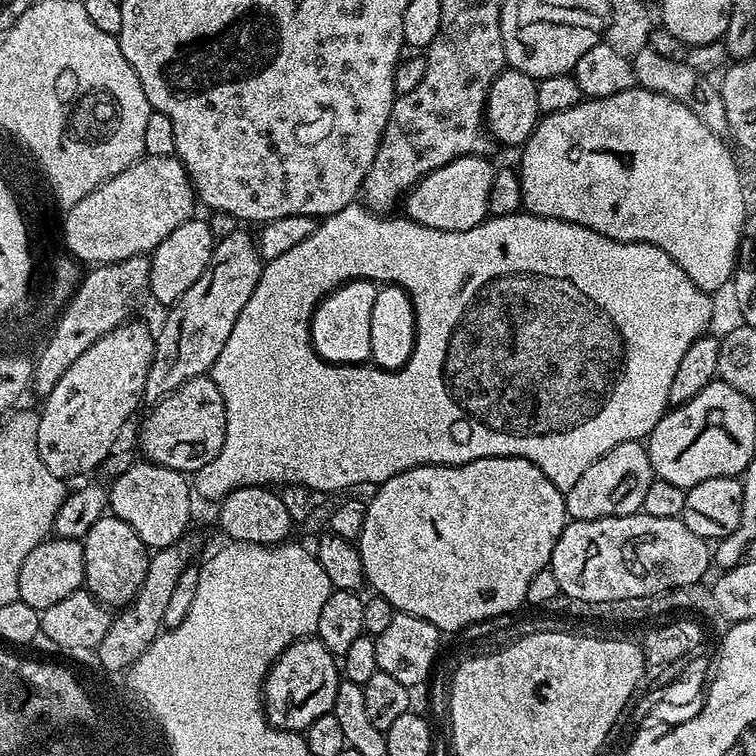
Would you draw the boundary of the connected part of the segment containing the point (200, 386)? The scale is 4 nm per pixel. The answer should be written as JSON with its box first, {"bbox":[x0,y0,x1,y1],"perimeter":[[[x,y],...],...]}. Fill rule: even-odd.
{"bbox":[140,375,226,474],"perimeter":[[[211,375],[190,378],[178,390],[147,409],[148,417],[140,424],[140,448],[145,461],[161,464],[175,472],[195,474],[222,450],[226,438],[226,406]]]}

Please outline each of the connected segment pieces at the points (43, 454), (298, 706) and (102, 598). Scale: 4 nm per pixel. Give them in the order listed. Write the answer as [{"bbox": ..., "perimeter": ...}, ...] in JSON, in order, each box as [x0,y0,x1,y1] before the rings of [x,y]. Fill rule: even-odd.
[{"bbox":[38,318,156,478],"perimeter":[[[136,318],[129,319],[119,324],[113,332],[98,338],[82,358],[74,361],[74,366],[58,378],[58,386],[54,386],[52,393],[43,401],[44,408],[39,409],[40,421],[38,422],[38,454],[42,462],[46,462],[46,470],[50,474],[61,478],[80,476],[83,472],[95,473],[100,463],[110,455],[116,440],[116,435],[124,428],[124,423],[136,412],[136,407],[141,407],[146,386],[146,374],[150,370],[152,355],[156,349],[153,329],[139,324]]]},{"bbox":[264,640,341,733],"perimeter":[[[295,640],[272,663],[268,677],[264,680],[264,716],[283,732],[303,733],[310,722],[314,722],[314,718],[322,718],[322,714],[331,712],[341,679],[337,657],[321,640]]]},{"bbox":[82,514,150,606],"perimeter":[[[105,514],[82,537],[84,545],[84,582],[87,591],[91,592],[101,604],[113,606],[131,605],[142,586],[142,578],[146,578],[146,566],[150,549],[134,534],[122,518]]]}]

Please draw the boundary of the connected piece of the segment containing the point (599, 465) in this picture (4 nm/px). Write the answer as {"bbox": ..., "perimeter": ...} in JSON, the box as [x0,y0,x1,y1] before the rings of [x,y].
{"bbox":[564,440,654,520],"perimeter":[[[639,440],[622,442],[598,458],[570,486],[564,508],[572,520],[601,520],[611,516],[635,516],[642,509],[642,498],[654,479],[647,447]]]}

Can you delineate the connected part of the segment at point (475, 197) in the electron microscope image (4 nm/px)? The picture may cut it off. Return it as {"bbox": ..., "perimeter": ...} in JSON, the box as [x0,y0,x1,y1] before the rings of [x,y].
{"bbox":[402,156,496,232],"perimeter":[[[463,156],[454,162],[446,162],[438,170],[426,174],[410,189],[402,201],[403,215],[415,224],[430,226],[447,232],[461,232],[478,226],[488,216],[488,199],[490,198],[490,182],[494,182],[496,168],[484,156]]]}

